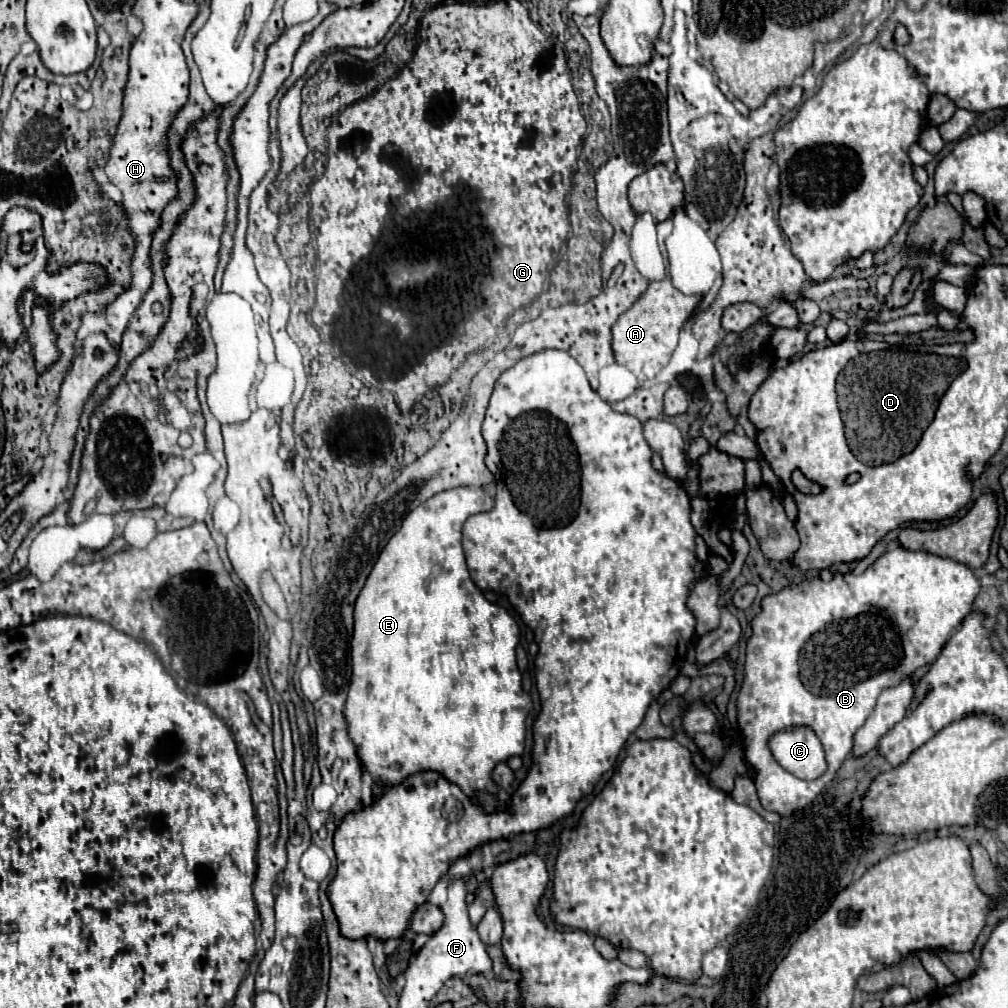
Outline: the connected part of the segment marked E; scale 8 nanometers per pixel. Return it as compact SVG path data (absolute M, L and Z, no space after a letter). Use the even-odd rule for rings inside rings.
M460 486L446 492L440 492L432 498L428 498L424 504L414 508L402 522L402 528L390 538L386 548L382 550L378 562L374 564L358 600L354 606L354 636L352 636L352 680L348 690L348 700L344 706L344 716L348 722L348 734L352 742L358 746L358 756L362 760L362 766L370 772L370 776L378 782L386 784L398 784L406 776L420 772L420 770L436 770L442 776L446 776L450 782L458 784L466 794L474 794L474 790L488 790L494 792L496 786L490 778L492 768L498 762L508 760L510 756L520 756L524 752L524 736L526 736L526 716L532 706L530 696L522 690L522 678L520 670L516 666L516 644L520 638L520 630L516 620L502 608L484 598L484 594L476 588L472 582L464 552L462 552L462 526L468 520L468 516L478 512L488 512L494 506L494 498L486 494L484 488L476 486Z

